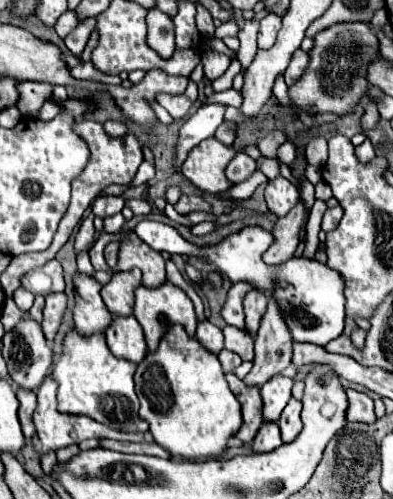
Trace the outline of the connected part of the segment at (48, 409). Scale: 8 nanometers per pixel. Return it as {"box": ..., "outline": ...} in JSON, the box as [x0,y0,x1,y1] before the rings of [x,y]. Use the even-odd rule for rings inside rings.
{"box":[33,377,144,453],"outline":[[[46,377],[42,387],[38,389],[38,407],[33,414],[33,422],[36,425],[36,433],[40,439],[40,453],[48,453],[48,451],[58,451],[62,447],[68,445],[78,445],[84,439],[116,439],[116,441],[134,441],[134,443],[142,443],[144,435],[142,433],[120,433],[114,431],[98,421],[92,421],[90,417],[76,417],[76,415],[64,415],[56,409],[56,383],[52,377]]]}

